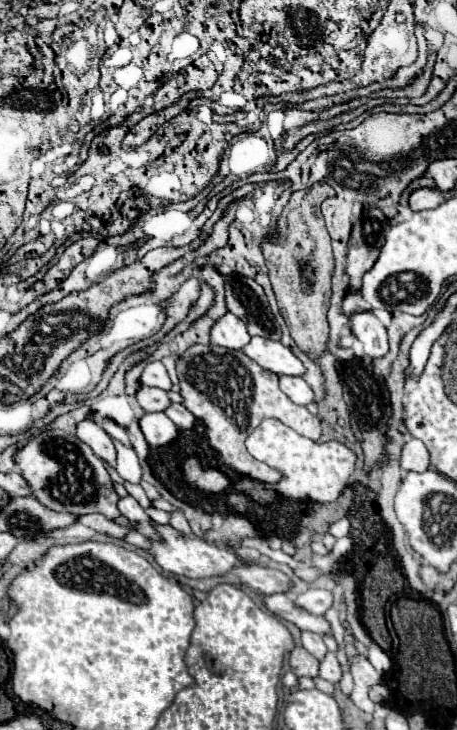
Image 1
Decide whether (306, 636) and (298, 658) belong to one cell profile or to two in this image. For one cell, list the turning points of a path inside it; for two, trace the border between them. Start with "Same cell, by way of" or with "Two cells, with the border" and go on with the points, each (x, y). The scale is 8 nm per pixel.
Two cells, with the border (300, 646), (303, 646), (309, 653), (311, 653), (311, 655), (314, 655), (319, 660)

